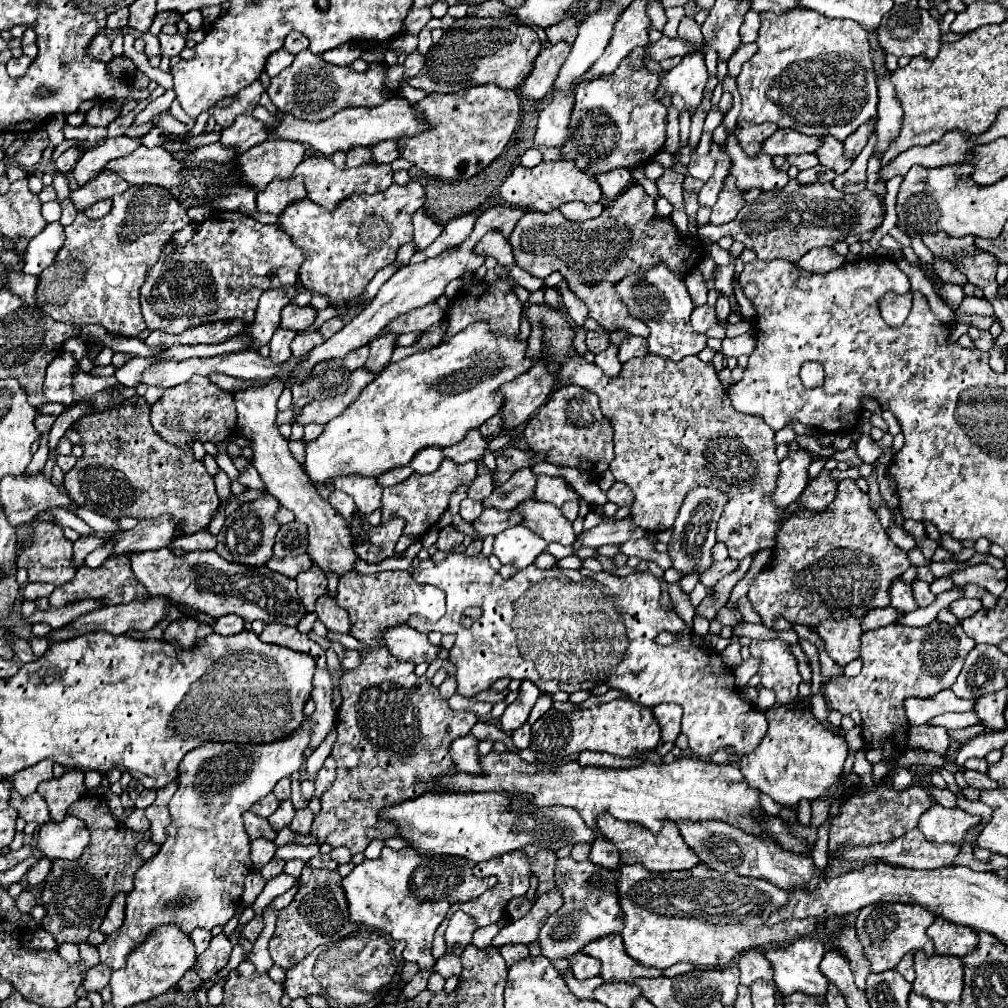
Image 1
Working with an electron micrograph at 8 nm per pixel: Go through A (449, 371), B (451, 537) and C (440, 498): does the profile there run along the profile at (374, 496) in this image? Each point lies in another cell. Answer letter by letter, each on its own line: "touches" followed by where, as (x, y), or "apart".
A: touches (352, 473)
B: apart
C: touches (381, 497)

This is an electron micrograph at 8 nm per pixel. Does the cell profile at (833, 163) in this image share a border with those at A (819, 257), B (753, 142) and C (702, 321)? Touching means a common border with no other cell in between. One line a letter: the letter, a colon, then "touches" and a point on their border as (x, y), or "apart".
A: apart
B: apart
C: apart

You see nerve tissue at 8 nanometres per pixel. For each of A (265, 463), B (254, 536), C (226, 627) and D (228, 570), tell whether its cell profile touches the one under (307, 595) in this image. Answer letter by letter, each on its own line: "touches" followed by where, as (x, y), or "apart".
A: touches (320, 568)
B: apart
C: apart
D: touches (299, 596)

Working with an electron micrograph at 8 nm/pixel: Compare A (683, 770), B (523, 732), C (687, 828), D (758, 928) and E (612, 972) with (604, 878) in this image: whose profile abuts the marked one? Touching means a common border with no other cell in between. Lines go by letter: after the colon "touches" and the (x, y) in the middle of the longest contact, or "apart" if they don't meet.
A: apart
B: apart
C: apart
D: touches (618, 900)
E: touches (597, 937)

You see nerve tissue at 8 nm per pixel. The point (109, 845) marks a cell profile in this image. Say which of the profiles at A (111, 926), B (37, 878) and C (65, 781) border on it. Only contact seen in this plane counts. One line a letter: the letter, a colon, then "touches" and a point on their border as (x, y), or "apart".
A: touches (109, 907)
B: touches (48, 873)
C: touches (75, 801)

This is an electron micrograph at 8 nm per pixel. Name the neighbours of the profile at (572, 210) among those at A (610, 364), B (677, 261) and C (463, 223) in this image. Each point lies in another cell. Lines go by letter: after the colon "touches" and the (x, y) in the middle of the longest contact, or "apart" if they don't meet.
A: apart
B: touches (582, 221)
C: apart

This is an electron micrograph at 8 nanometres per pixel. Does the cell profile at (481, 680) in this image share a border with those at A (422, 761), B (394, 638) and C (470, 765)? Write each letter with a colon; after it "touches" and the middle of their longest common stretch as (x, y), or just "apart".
A: touches (433, 585)
B: touches (416, 630)
C: apart

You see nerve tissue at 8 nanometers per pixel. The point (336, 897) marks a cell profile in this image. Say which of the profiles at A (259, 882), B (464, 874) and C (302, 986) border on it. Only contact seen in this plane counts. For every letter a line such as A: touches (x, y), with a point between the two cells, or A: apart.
A: apart
B: touches (346, 904)
C: touches (303, 958)

